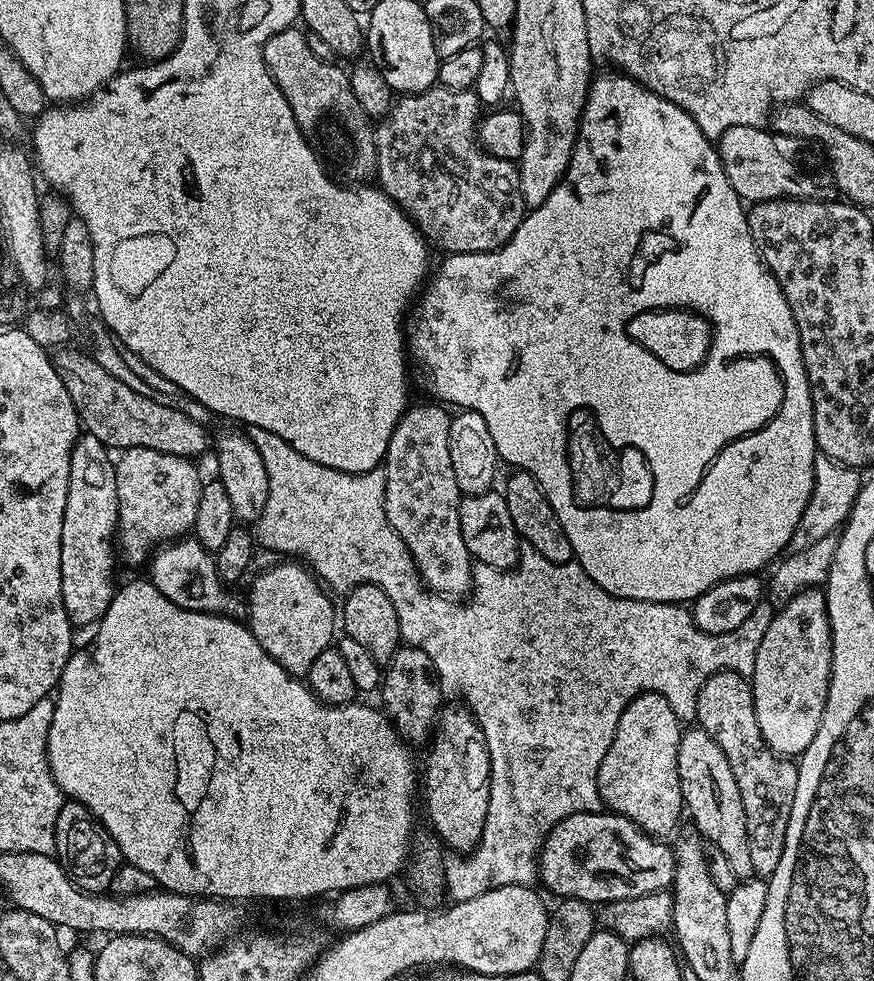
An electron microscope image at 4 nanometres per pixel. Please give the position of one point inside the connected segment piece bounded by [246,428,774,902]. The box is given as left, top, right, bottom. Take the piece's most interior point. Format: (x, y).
(546, 660)

